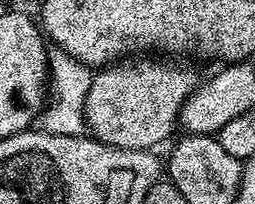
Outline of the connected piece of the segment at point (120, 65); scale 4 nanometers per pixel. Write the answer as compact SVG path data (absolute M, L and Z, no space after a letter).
M130 57L125 61L119 61L111 66L103 67L91 78L90 89L88 91L88 97L86 98L86 125L89 134L93 138L99 139L101 143L107 143L113 147L119 147L120 149L136 149L137 151L149 151L157 148L157 143L162 143L170 134L175 130L176 132L180 127L180 120L182 118L182 107L186 104L189 97L200 86L200 78L190 67L185 67L185 62L182 61L167 61L162 57Z

